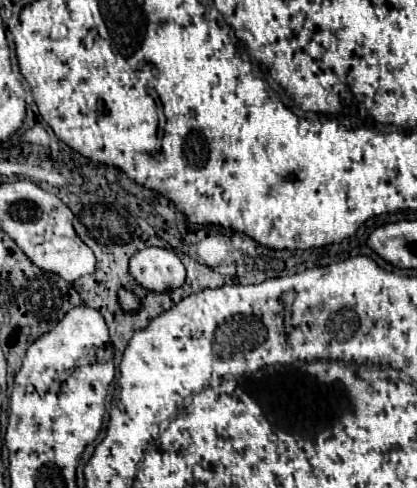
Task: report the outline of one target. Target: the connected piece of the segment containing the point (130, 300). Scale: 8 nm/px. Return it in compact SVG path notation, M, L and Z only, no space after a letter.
M119 291L119 299L121 299L121 305L123 305L123 309L125 311L135 311L137 307L139 307L139 301L137 301L137 297L133 295L133 293L129 293L129 291Z

